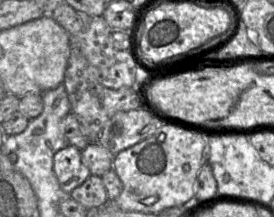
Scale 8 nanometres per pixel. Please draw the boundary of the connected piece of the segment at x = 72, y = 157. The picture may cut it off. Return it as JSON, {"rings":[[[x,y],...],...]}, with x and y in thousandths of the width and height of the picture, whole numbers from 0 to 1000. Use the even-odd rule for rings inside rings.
{"rings":[[[248,668],[204,700],[193,724],[197,802],[237,894],[255,894],[332,806],[321,770],[299,747],[296,696],[274,673]]]}

